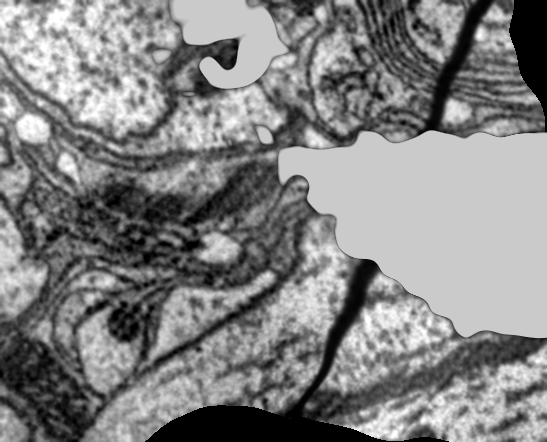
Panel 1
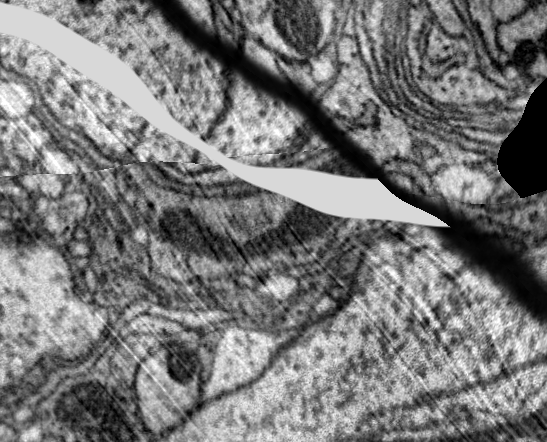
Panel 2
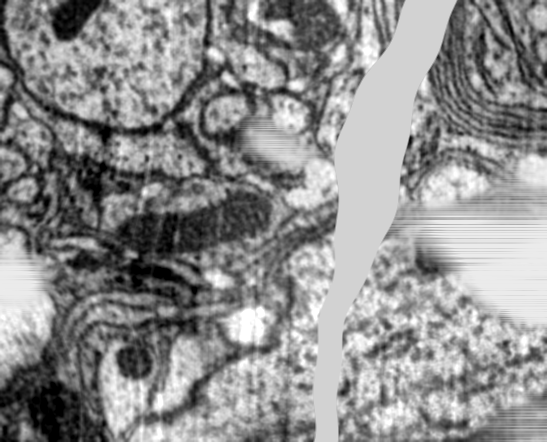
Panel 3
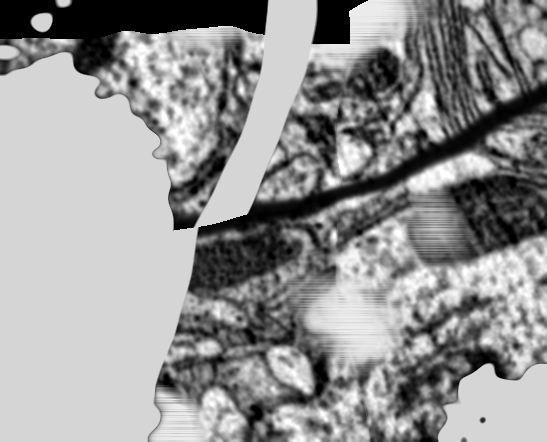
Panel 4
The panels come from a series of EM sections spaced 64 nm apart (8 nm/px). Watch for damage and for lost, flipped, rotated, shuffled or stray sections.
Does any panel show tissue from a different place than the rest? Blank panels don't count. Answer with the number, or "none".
none

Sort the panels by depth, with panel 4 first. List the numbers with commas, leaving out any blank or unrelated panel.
4, 3, 1, 2

